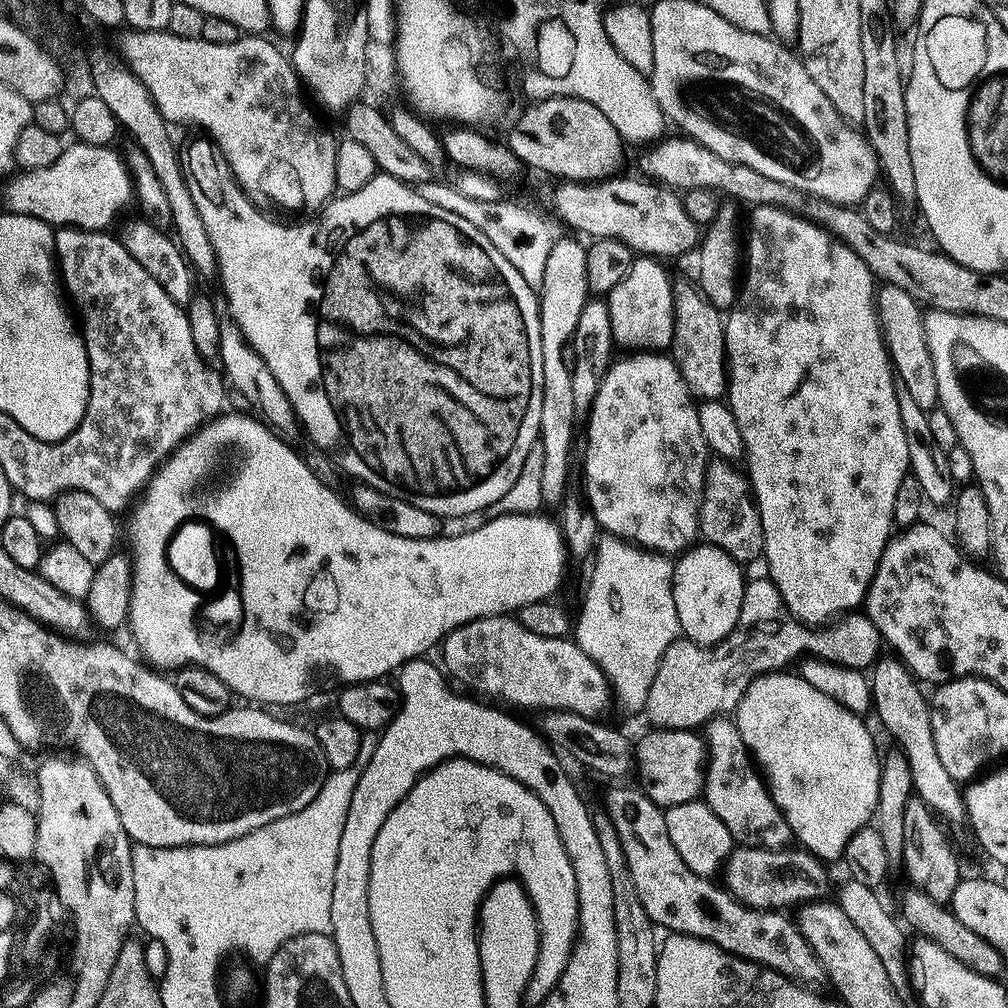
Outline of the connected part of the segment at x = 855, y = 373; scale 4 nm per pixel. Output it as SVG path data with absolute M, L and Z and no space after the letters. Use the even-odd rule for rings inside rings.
M753 208L752 221L746 232L746 275L739 289L736 305L727 313L724 326L726 363L730 369L730 387L726 397L742 430L746 475L756 497L756 504L762 514L764 531L764 555L768 560L768 572L772 585L779 590L784 604L799 623L813 629L831 625L841 618L865 607L872 579L880 565L882 554L888 549L888 542L894 535L895 502L898 490L910 476L910 446L906 446L906 430L902 426L902 414L898 410L898 383L884 344L880 318L876 315L878 284L872 271L842 241L831 232L813 223L803 215L787 212L785 208Z

